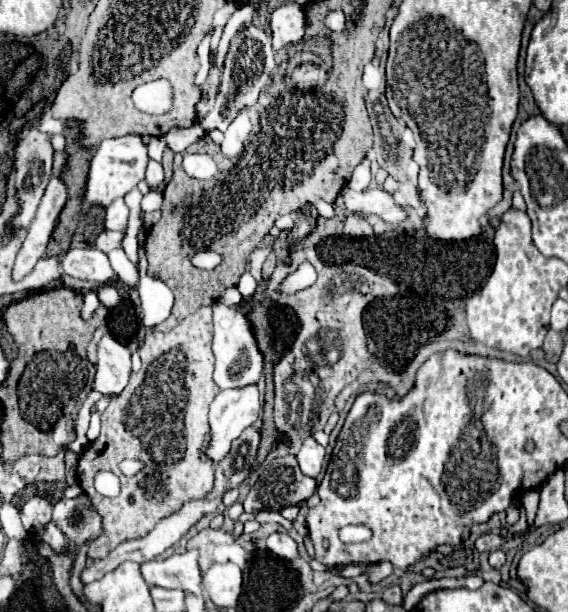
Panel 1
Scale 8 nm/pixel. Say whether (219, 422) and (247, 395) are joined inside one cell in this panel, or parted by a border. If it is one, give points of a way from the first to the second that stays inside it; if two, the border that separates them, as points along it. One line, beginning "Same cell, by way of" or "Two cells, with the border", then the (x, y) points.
Same cell, by way of (235, 409)

